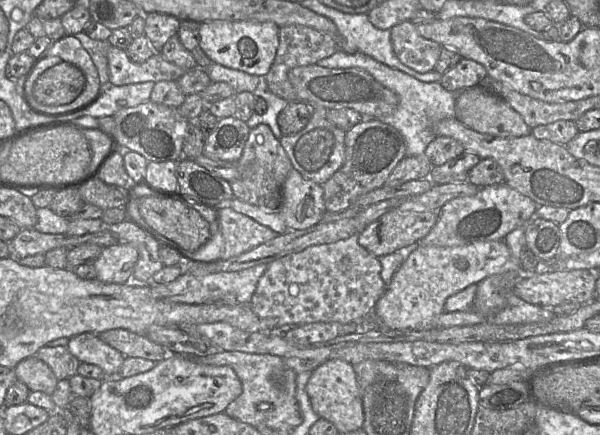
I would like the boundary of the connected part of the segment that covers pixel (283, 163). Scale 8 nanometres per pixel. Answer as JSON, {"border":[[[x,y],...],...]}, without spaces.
{"border":[[[260,124],[250,130],[237,164],[239,177],[230,183],[233,196],[265,211],[279,211],[282,204],[283,184],[292,165],[279,139],[275,138],[269,126]]]}

